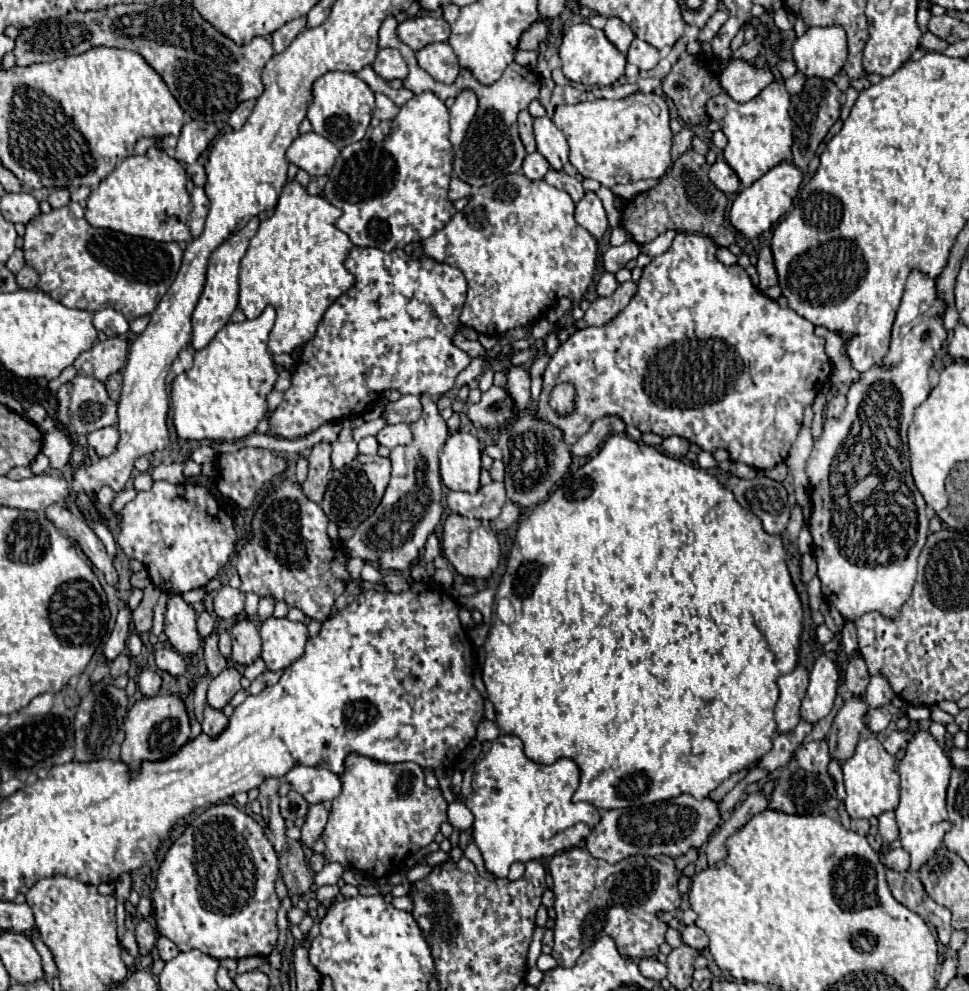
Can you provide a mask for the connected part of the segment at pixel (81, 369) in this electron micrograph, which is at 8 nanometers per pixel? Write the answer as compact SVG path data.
M115 336L103 342L95 342L93 348L83 352L73 366L77 368L79 374L87 374L103 382L107 376L119 372L125 362L127 362L127 342Z

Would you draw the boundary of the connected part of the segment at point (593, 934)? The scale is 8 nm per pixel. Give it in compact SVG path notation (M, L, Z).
M569 848L559 852L549 862L555 892L555 946L551 956L560 966L571 968L585 946L591 946L599 936L611 936L617 942L619 954L633 960L655 958L661 942L665 942L667 924L657 918L661 910L677 910L681 894L677 890L679 872L675 860L661 856L629 856L617 864L593 858L587 848Z

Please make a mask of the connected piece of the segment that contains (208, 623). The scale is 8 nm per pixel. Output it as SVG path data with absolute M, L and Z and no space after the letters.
M201 612L199 616L197 616L197 630L199 630L199 634L203 636L203 638L207 638L211 632L213 632L213 626L215 626L215 618L209 614L209 612Z

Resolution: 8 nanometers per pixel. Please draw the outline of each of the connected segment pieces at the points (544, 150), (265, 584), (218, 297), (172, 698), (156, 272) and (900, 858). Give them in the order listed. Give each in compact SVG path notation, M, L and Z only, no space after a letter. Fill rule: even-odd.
M547 116L533 120L533 132L537 134L537 150L555 170L561 170L563 164L567 164L569 156L569 146L563 132Z
M283 478L281 484L275 488L275 492L267 494L263 504L257 508L251 528L253 528L253 538L237 554L239 556L237 572L241 578L241 590L257 592L259 596L273 594L275 600L285 600L289 606L301 608L303 614L313 620L319 622L327 620L327 616L333 610L335 598L345 590L349 582L349 572L345 566L347 556L327 536L327 516L323 514L321 506L307 500L307 496L303 496L303 490L297 482Z
M255 216L255 218L249 220L249 224L243 230L235 232L231 238L227 238L211 254L205 290L203 290L203 294L201 294L197 306L195 306L193 318L191 318L191 322L193 322L193 334L191 334L191 342L189 344L193 346L193 350L205 348L213 340L213 336L229 322L233 310L237 308L237 298L239 298L239 282L237 282L239 280L239 262L245 256L247 246L249 246L249 240L255 236L257 228L259 228L259 218Z
M155 694L151 698L137 700L125 718L123 732L125 740L121 744L121 760L133 770L139 768L141 760L157 760L163 756L171 756L171 752L177 752L191 734L189 714L183 698L179 694Z
M69 202L63 208L53 208L49 214L37 214L25 228L25 262L39 274L39 290L43 290L47 296L61 302L67 308L97 312L107 306L113 306L127 320L151 314L155 310L163 292L175 280L175 272L179 272L183 256L183 250L177 242L153 242L109 228L93 228L83 216L83 206L75 202Z
M893 848L885 854L885 866L891 870L907 870L909 868L909 854L903 848Z

